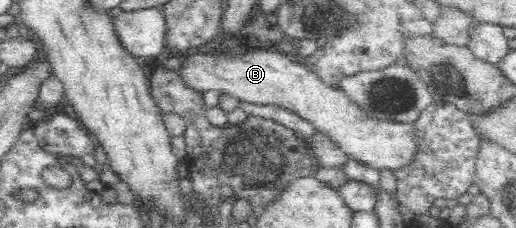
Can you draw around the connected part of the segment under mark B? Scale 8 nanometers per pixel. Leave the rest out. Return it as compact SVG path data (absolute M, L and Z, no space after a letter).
M261 51L232 58L225 55L210 57L199 53L190 56L189 64L185 64L182 70L185 83L198 91L223 91L241 103L262 108L271 106L299 116L315 128L317 134L333 141L344 155L373 168L379 174L401 168L413 156L413 141L409 137L412 124L370 120L351 104L347 96L337 88L325 85L307 66L298 64L297 58L291 55Z

